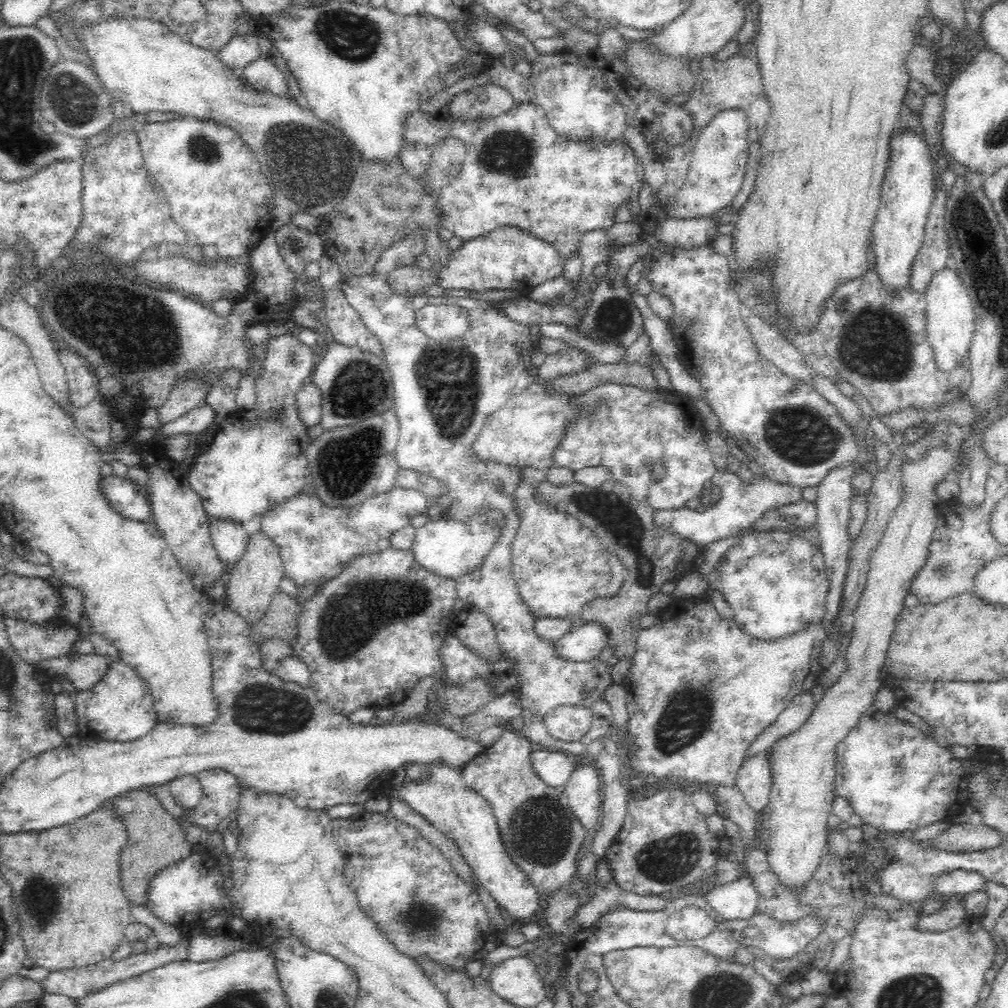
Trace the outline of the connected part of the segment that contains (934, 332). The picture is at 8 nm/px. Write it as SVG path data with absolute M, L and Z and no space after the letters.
M947 262L944 268L934 270L925 296L928 315L929 340L936 351L936 359L940 367L951 367L960 360L967 361L967 349L974 334L974 312L971 297L957 268L950 268Z

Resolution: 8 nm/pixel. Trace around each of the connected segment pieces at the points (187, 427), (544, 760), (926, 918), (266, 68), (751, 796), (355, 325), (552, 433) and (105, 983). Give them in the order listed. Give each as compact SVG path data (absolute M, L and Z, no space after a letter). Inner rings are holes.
M198 404L192 410L188 410L186 414L182 414L179 418L164 422L161 430L167 435L176 435L178 433L200 433L206 430L208 426L212 426L218 418L218 412L208 404Z
M536 747L532 763L540 779L550 787L564 788L575 765L562 750Z
M954 894L940 897L938 910L927 915L921 915L918 920L920 929L946 930L959 925L967 916L964 896Z
M258 58L252 64L243 69L245 78L251 84L255 84L260 89L270 89L274 93L287 94L287 80L285 74L271 63L269 59Z
M760 754L742 764L737 773L735 786L751 808L758 812L764 811L767 808L770 786L772 786L766 756Z
M324 248L324 256L319 260L319 264L321 265L319 280L323 288L323 297L326 304L326 307L322 309L321 320L326 327L332 330L330 339L342 342L343 344L349 344L349 346L360 346L364 350L374 351L374 353L383 356L381 341L364 324L362 317L346 297L346 292L342 290L343 277L340 273L338 262L341 258L343 256L340 256L340 252L332 254L332 252L326 252L326 248ZM332 256L338 256L338 260L332 260Z
M560 348L556 352L546 353L544 362L537 366L534 380L527 388L515 392L510 400L506 400L486 418L474 444L478 455L508 465L528 466L543 471L549 469L555 464L554 454L560 442L574 424L613 406L605 394L591 397L591 403L587 404L580 399L583 392L562 391L554 387L556 380L587 371L594 363L596 359L580 348Z
M185 936L183 942L171 948L160 945L156 952L138 955L131 954L126 960L122 960L122 962L110 962L109 959L107 959L82 968L50 971L49 976L43 980L43 982L40 982L40 984L46 992L68 995L78 1003L82 998L90 996L90 994L96 994L96 992L104 990L104 988L108 988L108 986L112 986L112 984L120 984L120 982L124 982L124 980L128 980L128 978L135 977L144 971L150 970L156 965L160 966L174 959L186 959L186 945L187 936Z

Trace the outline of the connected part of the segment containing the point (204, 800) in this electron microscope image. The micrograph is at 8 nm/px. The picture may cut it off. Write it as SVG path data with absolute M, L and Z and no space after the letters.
M220 769L204 770L198 774L201 783L201 797L195 806L195 818L193 825L204 828L208 832L216 831L226 818L231 818L234 811L238 810L240 802L244 800L244 791L236 776Z

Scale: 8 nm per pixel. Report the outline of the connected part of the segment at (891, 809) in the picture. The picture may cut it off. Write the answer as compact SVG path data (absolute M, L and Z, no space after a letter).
M869 711L859 718L858 724L837 745L836 769L836 794L850 803L864 824L886 832L912 832L960 815L970 806L970 777L965 769L961 769L951 750L940 746L902 718L895 718L891 712Z

